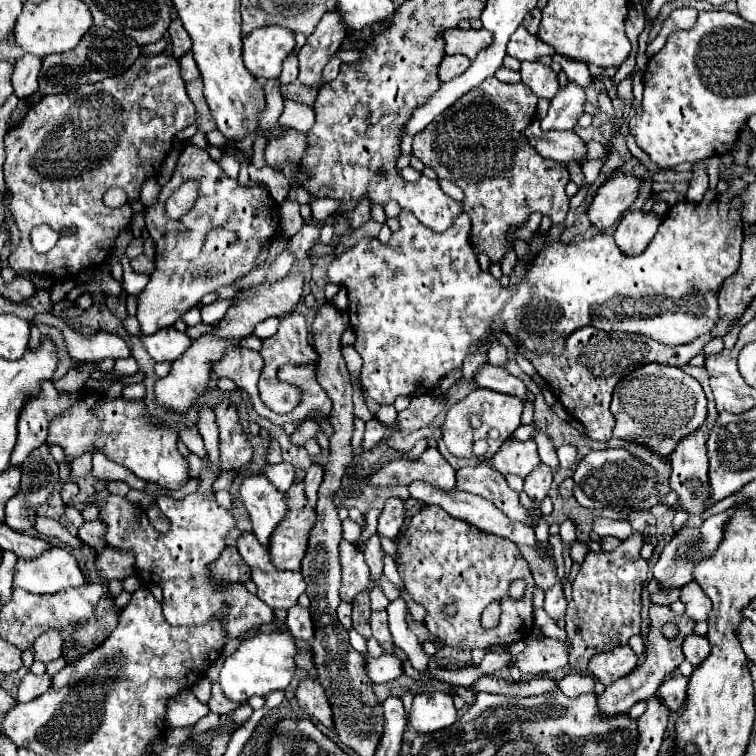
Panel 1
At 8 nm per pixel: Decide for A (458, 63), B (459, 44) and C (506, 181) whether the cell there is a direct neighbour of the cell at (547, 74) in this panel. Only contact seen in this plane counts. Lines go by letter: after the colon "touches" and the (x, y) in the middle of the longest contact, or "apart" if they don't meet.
A: apart
B: apart
C: touches (530, 89)

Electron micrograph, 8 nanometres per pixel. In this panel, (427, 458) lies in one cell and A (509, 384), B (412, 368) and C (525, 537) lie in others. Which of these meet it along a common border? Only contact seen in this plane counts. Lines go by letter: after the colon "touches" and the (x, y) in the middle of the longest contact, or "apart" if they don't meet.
A: apart
B: apart
C: touches (432, 485)

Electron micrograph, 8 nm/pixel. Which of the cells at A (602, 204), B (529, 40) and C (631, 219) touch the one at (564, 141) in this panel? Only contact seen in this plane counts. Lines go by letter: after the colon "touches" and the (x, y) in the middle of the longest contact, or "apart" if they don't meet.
A: apart
B: apart
C: apart

